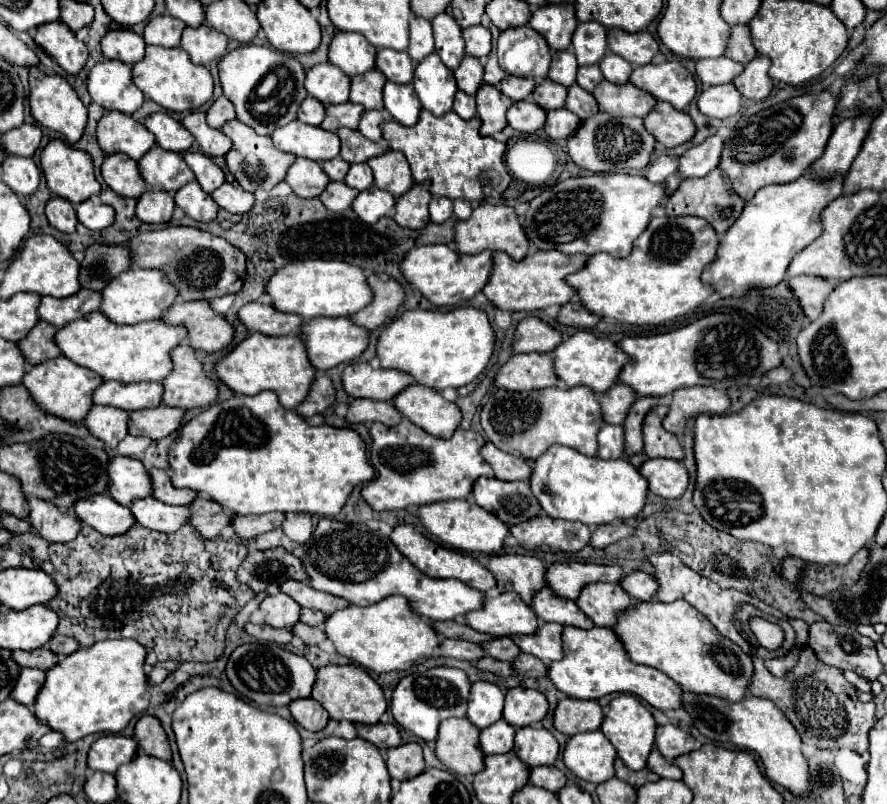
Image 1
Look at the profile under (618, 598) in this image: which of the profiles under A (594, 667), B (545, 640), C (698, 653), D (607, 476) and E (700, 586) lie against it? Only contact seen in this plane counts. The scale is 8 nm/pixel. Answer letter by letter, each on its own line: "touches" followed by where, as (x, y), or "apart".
A: touches (602, 626)
B: apart
C: touches (621, 611)
D: apart
E: apart

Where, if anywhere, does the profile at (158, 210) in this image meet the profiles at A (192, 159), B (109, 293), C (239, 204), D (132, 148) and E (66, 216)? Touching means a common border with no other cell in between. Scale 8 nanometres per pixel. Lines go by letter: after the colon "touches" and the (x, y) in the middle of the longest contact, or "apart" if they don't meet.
A: apart
B: apart
C: apart
D: apart
E: apart

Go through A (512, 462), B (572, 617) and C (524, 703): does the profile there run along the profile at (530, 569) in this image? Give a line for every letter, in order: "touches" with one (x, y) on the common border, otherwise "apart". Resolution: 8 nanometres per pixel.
A: apart
B: touches (535, 594)
C: apart

